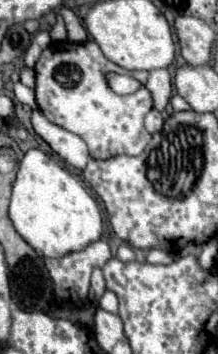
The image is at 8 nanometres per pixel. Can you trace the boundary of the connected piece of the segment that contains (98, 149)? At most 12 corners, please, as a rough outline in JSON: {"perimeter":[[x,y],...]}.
{"perimeter":[[95,41],[51,43],[35,65],[41,113],[93,159],[139,155],[153,107]]}

